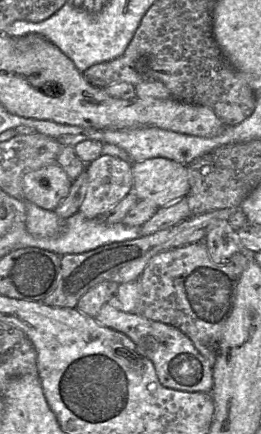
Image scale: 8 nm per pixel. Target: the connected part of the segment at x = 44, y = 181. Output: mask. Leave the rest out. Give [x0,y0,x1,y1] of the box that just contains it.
[23,162,72,211]

